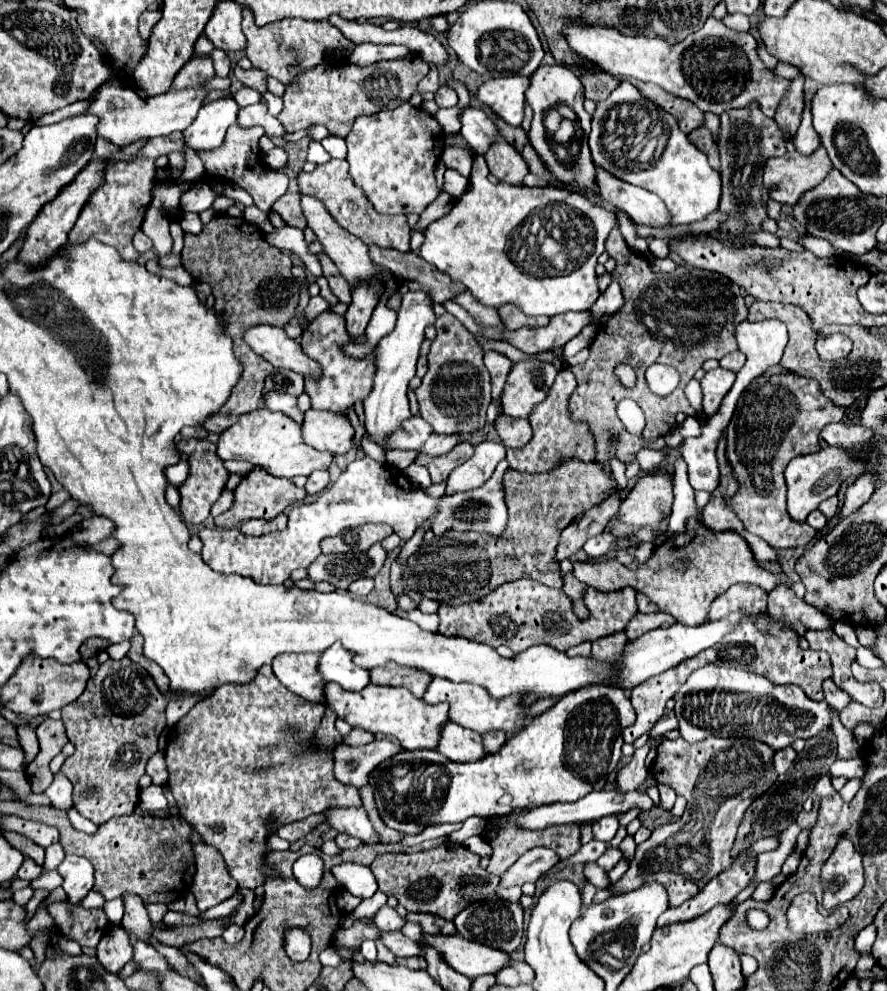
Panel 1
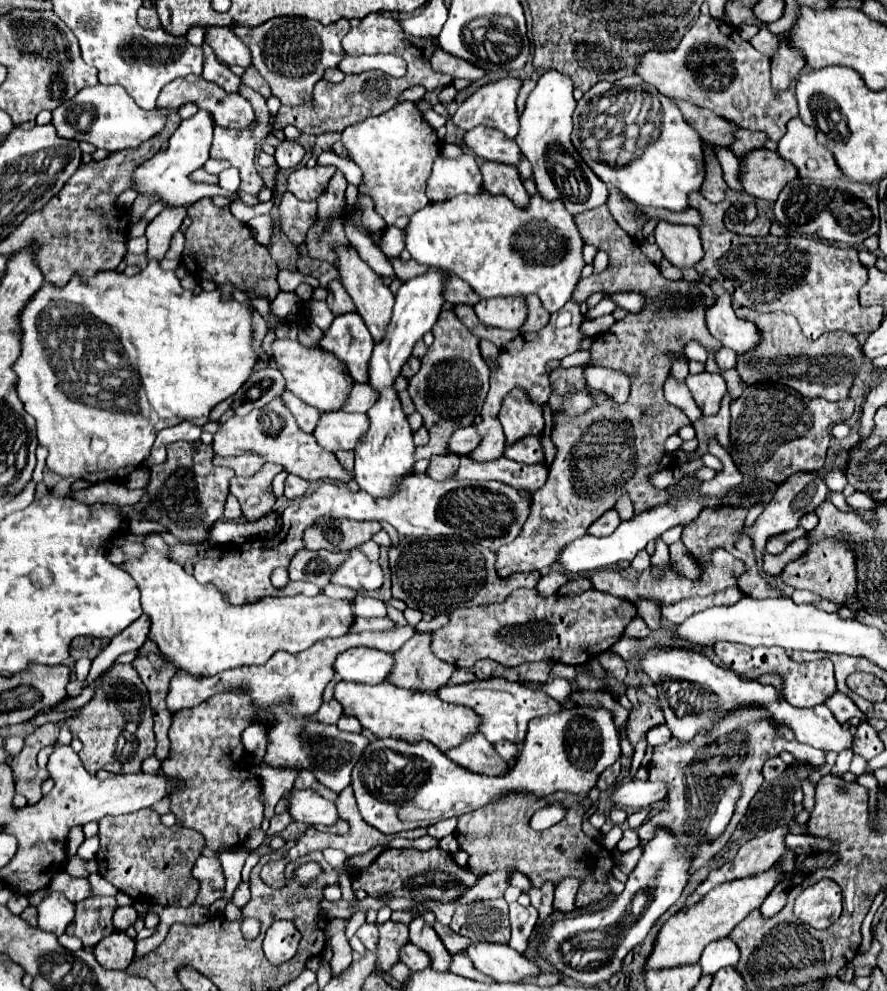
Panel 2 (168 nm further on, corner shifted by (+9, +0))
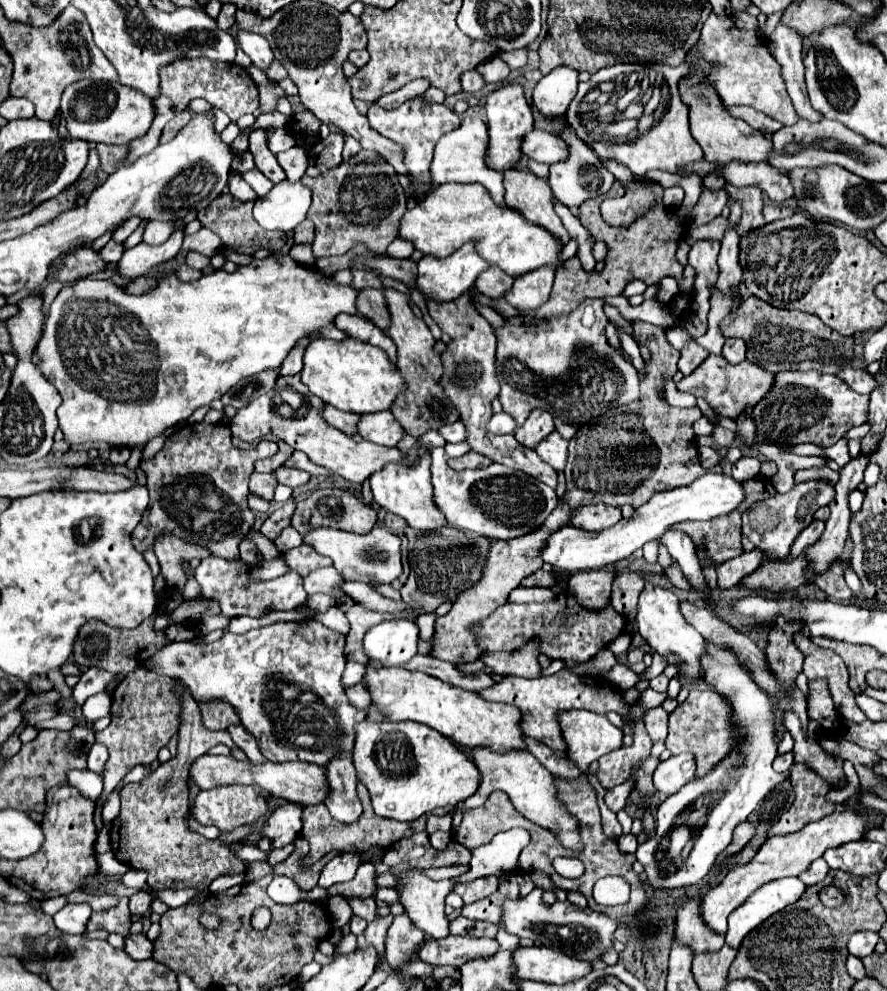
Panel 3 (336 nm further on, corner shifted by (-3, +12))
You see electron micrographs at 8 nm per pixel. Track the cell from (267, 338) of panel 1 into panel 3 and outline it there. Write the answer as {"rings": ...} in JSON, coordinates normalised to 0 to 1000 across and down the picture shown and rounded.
{"rings":[[[391,341],[387,347],[378,347],[375,343],[353,343],[344,353],[342,365],[342,387],[364,406],[387,416],[421,418],[439,414],[448,400],[459,392],[448,367],[439,363],[434,353],[402,341]]]}

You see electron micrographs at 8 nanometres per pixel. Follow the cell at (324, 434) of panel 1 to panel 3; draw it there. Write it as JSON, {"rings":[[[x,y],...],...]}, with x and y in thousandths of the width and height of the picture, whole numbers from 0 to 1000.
{"rings":[[[439,414],[418,420],[407,420],[402,434],[409,444],[439,450],[439,452],[450,448],[450,444],[454,442],[454,430],[445,424],[445,420]]]}

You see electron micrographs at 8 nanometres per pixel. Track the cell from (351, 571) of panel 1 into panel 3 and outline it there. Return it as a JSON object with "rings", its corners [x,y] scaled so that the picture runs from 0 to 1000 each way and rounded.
{"rings":[[[339,549],[330,555],[324,555],[319,559],[319,565],[321,565],[326,577],[335,577],[339,583],[344,583],[346,579],[351,579],[357,573],[373,571],[373,565],[369,565],[366,561],[360,561],[355,557],[355,553],[346,551],[346,549]]]}

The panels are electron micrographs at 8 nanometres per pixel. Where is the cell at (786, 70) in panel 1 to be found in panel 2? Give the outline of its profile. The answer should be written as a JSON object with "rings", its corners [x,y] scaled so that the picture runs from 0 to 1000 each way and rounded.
{"rings":[[[858,28],[856,34],[847,38],[847,46],[853,52],[858,52],[858,54],[862,54],[862,57],[867,57],[871,61],[871,57],[878,50],[878,38],[874,34],[869,34],[865,28]]]}

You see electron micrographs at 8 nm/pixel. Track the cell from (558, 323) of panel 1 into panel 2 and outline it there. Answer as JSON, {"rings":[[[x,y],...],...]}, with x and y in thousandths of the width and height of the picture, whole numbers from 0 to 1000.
{"rings":[[[680,301],[680,303],[678,303],[673,309],[669,309],[669,311],[664,311],[664,313],[662,313],[660,321],[664,321],[664,323],[666,323],[666,321],[675,321],[675,319],[689,317],[693,311],[696,311],[696,309],[693,309],[693,307],[691,307],[687,301]]]}

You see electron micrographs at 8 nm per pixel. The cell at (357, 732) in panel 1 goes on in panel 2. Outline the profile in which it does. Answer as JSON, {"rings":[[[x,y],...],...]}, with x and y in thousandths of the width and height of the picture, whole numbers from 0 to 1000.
{"rings":[[[384,723],[382,729],[380,729],[380,735],[387,737],[387,739],[400,739],[400,741],[407,739],[407,731],[398,723]]]}

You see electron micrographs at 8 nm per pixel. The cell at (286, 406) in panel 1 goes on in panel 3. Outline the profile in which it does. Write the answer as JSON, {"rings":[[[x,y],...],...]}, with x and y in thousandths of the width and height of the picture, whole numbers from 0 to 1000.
{"rings":[[[371,408],[366,410],[366,414],[364,414],[364,422],[373,428],[373,430],[378,430],[378,432],[382,432],[384,436],[389,436],[391,440],[400,440],[402,436],[402,426],[405,426],[405,420],[400,420],[400,418],[396,418],[396,416],[382,416],[380,412],[373,412]]]}

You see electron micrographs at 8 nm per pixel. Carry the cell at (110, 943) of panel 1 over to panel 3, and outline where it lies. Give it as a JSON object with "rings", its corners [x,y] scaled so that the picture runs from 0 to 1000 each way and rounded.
{"rings":[[[148,942],[141,949],[141,961],[150,969],[166,969],[172,965],[172,951],[166,949],[166,945],[161,942]]]}

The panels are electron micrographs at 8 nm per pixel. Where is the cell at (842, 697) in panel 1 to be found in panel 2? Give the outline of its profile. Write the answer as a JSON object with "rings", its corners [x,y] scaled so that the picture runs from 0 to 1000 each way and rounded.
{"rings":[[[941,698],[941,700],[937,700],[932,706],[930,706],[930,712],[939,718],[939,723],[948,729],[948,731],[953,731],[955,727],[959,727],[959,725],[971,725],[971,727],[975,727],[975,723],[968,718],[968,714],[957,706],[957,702],[953,702],[953,700],[948,700],[948,698]]]}

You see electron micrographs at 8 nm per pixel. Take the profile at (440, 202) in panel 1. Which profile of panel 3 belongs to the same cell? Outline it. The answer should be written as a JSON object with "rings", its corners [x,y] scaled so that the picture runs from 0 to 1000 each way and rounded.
{"rings":[[[448,240],[439,250],[436,250],[436,258],[441,260],[461,260],[466,254],[466,246],[459,244],[459,242],[452,242]]]}

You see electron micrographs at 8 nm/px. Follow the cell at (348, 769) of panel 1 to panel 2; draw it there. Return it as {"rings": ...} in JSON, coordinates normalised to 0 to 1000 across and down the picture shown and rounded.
{"rings":[[[452,632],[434,638],[407,638],[407,640],[391,640],[373,646],[362,646],[360,650],[353,650],[346,658],[326,660],[326,658],[312,658],[301,670],[297,672],[274,672],[265,674],[260,678],[249,678],[242,682],[227,682],[224,686],[211,682],[211,678],[197,678],[193,684],[191,700],[188,700],[188,716],[202,718],[206,714],[215,714],[220,710],[227,710],[229,706],[238,704],[240,700],[249,696],[263,696],[263,694],[276,694],[285,702],[285,706],[303,716],[301,725],[310,723],[312,729],[303,737],[303,753],[299,761],[299,769],[308,773],[335,773],[346,775],[355,781],[355,785],[378,797],[384,799],[396,791],[396,777],[409,763],[411,755],[416,753],[416,747],[407,741],[393,741],[382,739],[380,733],[364,733],[357,729],[348,729],[351,720],[355,720],[362,712],[362,700],[366,692],[375,686],[373,678],[373,666],[378,662],[396,652],[416,652],[434,658],[443,658],[445,654],[454,652],[466,642],[463,632]]]}

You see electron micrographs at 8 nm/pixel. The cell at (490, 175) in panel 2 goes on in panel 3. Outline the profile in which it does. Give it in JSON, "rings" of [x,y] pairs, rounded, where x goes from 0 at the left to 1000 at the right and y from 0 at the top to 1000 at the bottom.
{"rings":[[[592,172],[569,174],[569,202],[574,210],[581,210],[594,224],[614,230],[623,236],[635,248],[641,244],[641,234],[632,226],[630,218],[623,212],[621,200],[623,194],[617,182]]]}

